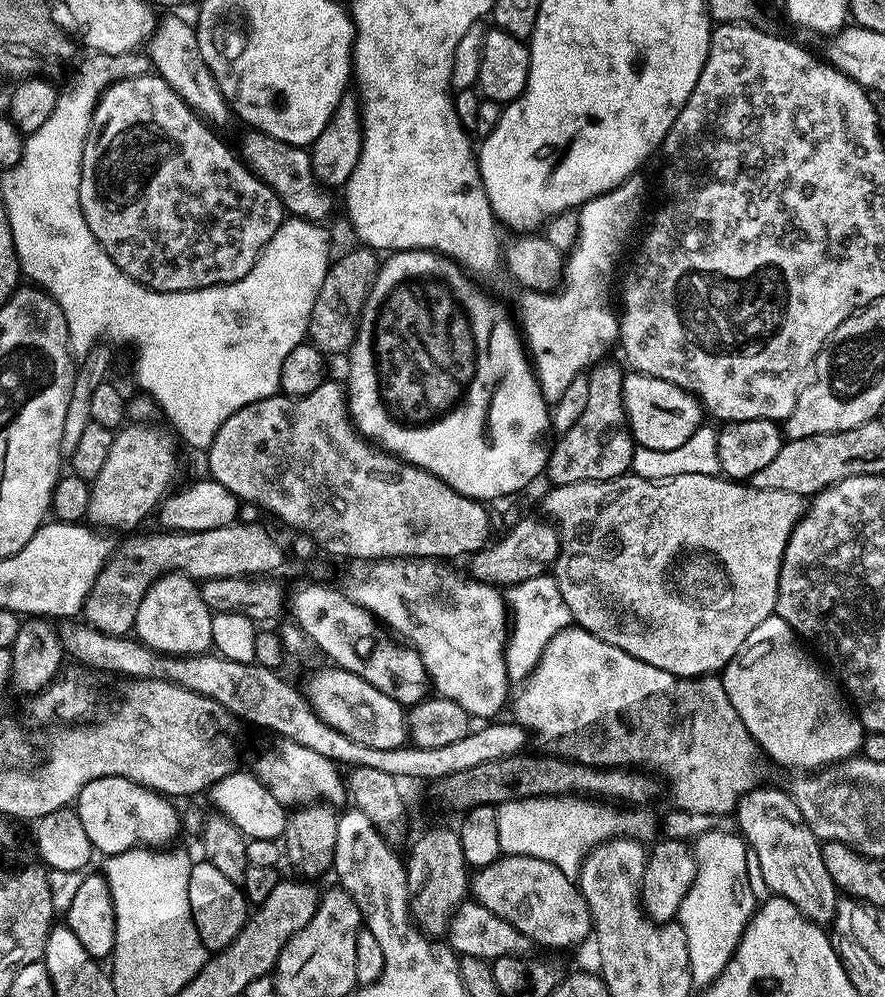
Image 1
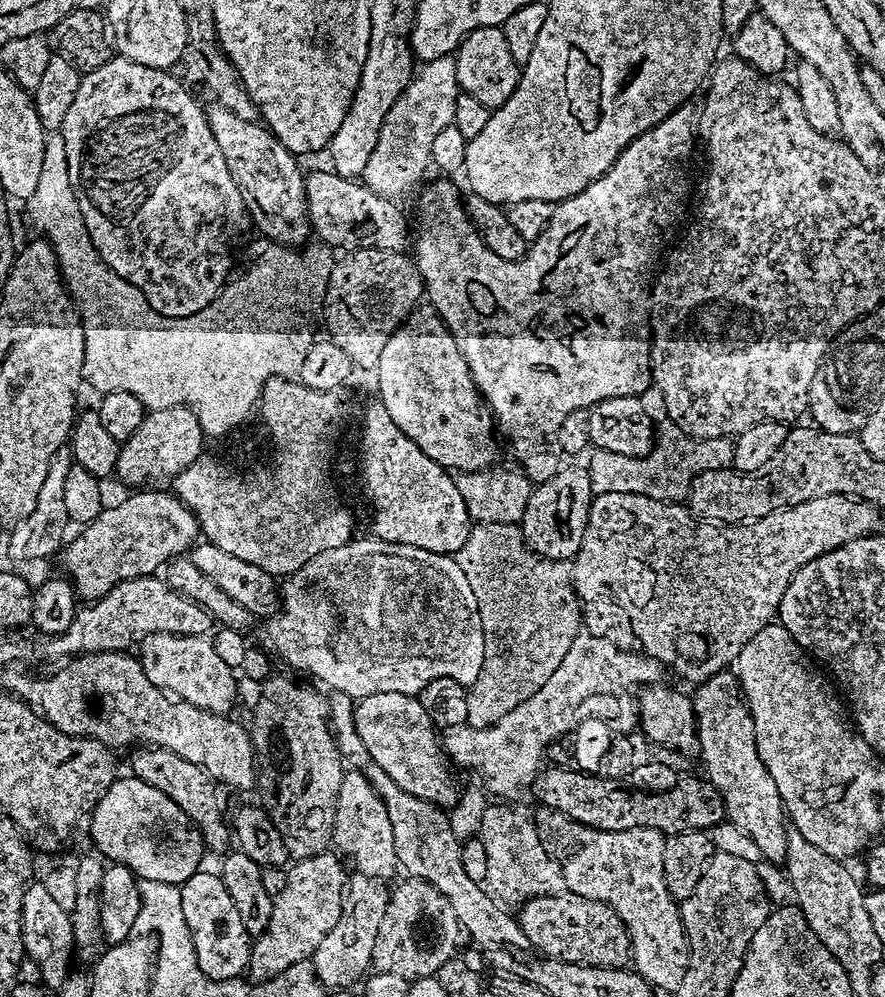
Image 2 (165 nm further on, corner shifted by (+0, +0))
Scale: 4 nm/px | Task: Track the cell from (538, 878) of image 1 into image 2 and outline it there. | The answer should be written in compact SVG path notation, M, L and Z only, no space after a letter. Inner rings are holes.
M565 890L553 896L526 900L519 905L518 912L521 930L533 949L540 948L541 957L603 968L623 968L629 963L632 943L626 926L622 918L602 902ZM583 916L584 924L580 921Z

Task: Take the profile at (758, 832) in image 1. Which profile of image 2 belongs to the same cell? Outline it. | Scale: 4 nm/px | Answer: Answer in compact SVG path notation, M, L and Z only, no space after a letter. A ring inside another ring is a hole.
M735 671L719 672L695 685L691 698L692 709L696 711L698 756L704 759L707 780L722 794L727 819L758 844L765 861L783 865L790 824L778 786L774 786L770 770L766 770L762 758L758 758L754 718L744 701Z

